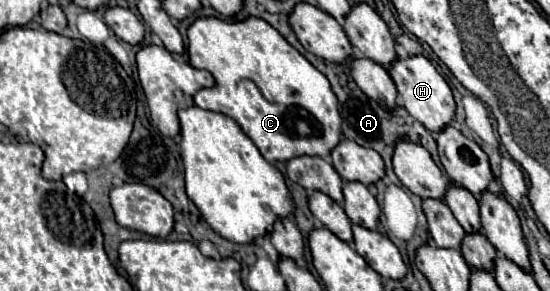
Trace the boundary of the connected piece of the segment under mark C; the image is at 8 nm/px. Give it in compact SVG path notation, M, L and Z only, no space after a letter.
M205 16L189 26L187 38L189 64L209 70L215 78L215 86L195 92L193 102L203 110L231 116L265 160L287 162L303 154L325 158L339 144L341 116L329 80L271 24L255 16L245 20Z

